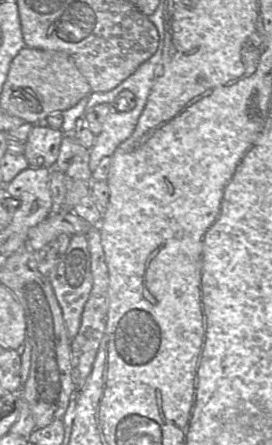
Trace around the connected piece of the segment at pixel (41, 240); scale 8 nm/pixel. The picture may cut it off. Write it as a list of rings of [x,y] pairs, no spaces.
[[[74,212],[51,213],[44,221],[29,229],[27,245],[33,252],[38,252],[61,234],[86,235],[90,227]]]

